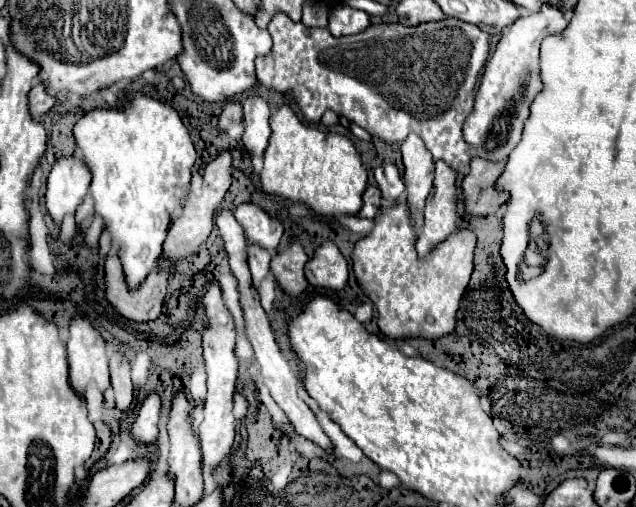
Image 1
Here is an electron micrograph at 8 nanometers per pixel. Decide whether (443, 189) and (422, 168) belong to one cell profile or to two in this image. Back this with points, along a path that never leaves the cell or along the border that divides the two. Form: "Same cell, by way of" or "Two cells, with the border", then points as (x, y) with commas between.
Two cells, with the border (418, 229), (421, 228), (421, 224), (423, 224), (425, 202), (427, 201), (430, 191), (433, 189), (435, 162)

